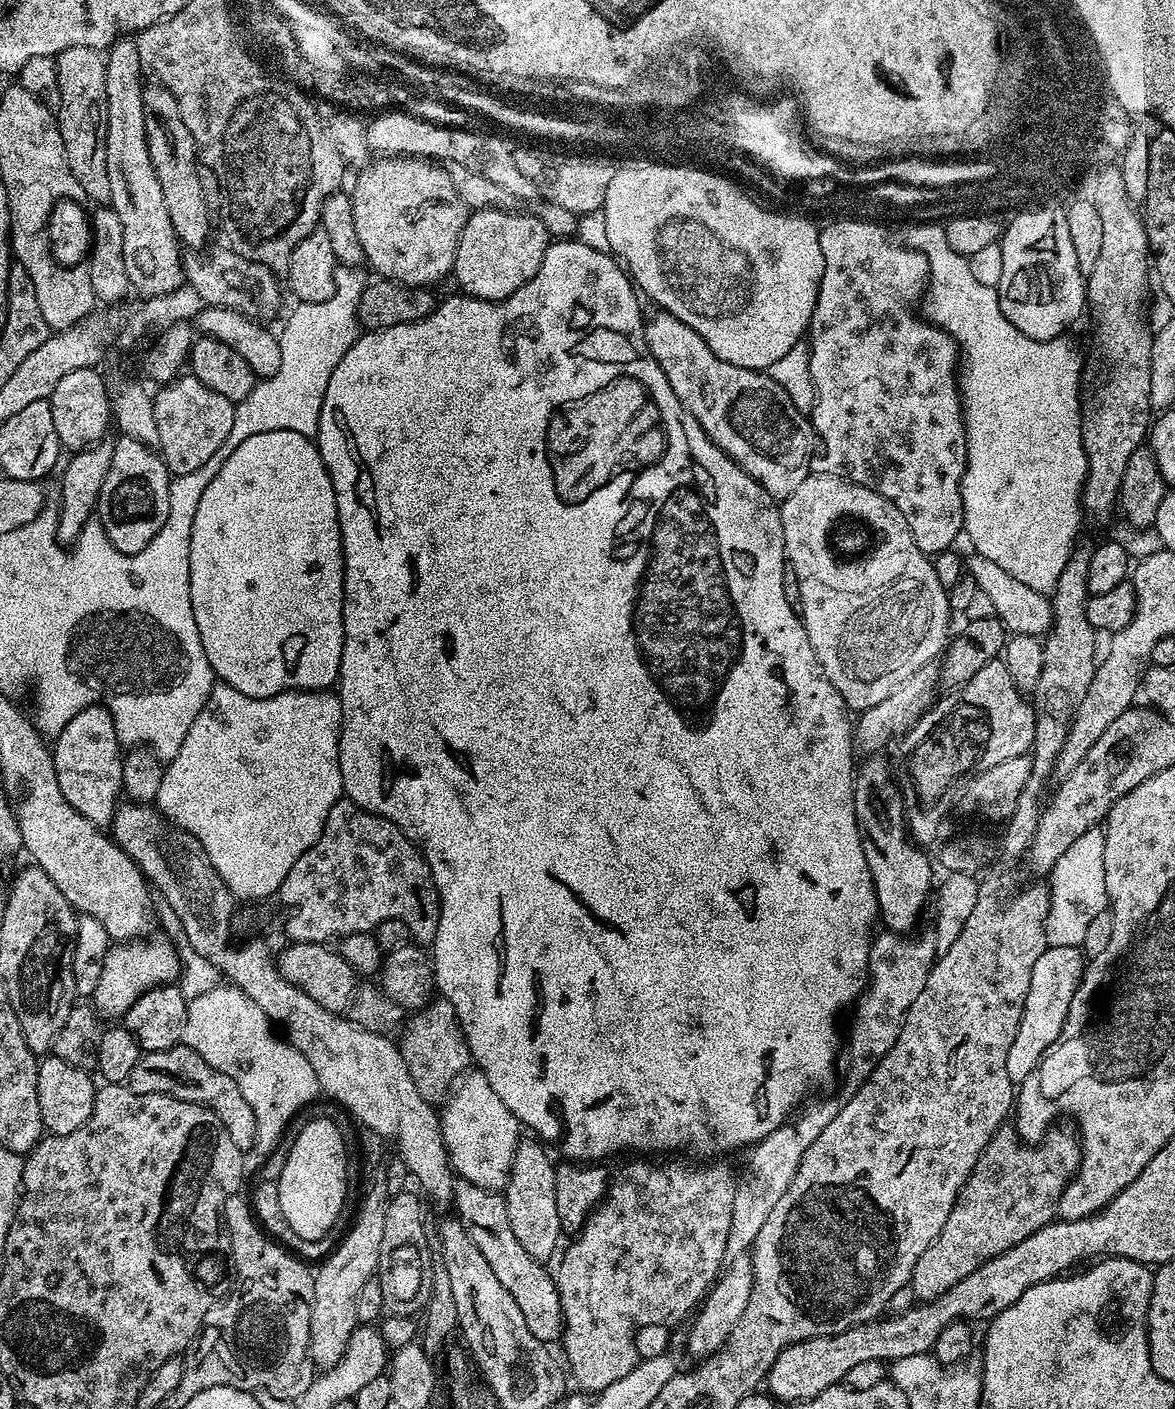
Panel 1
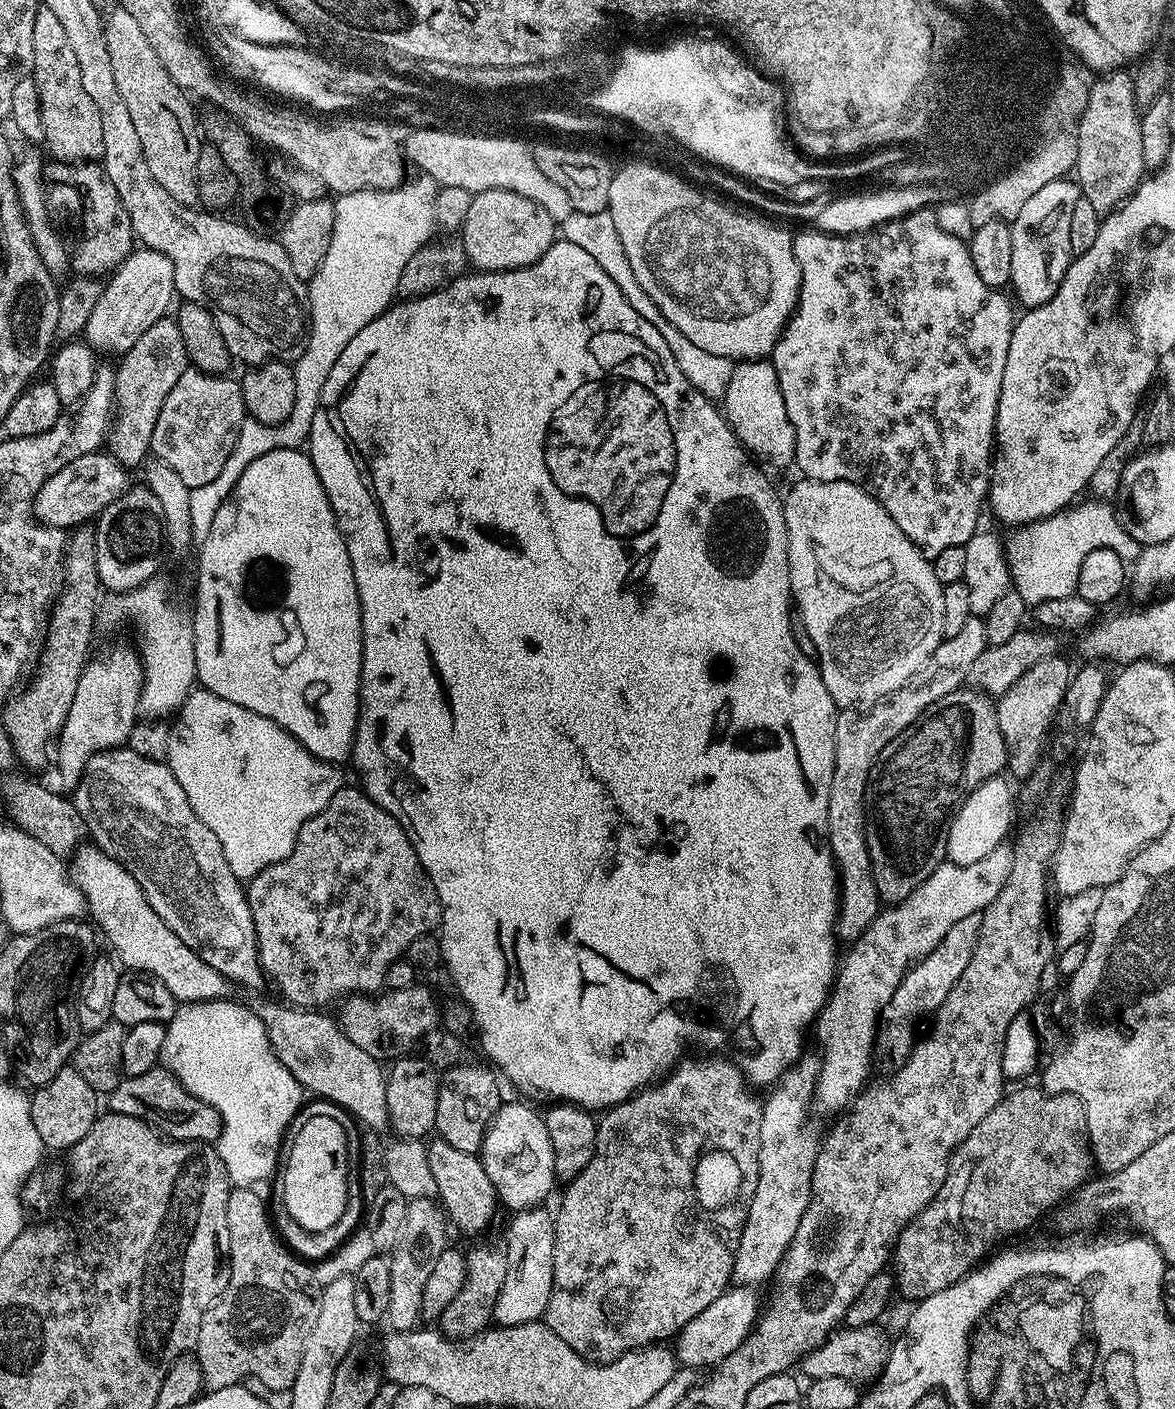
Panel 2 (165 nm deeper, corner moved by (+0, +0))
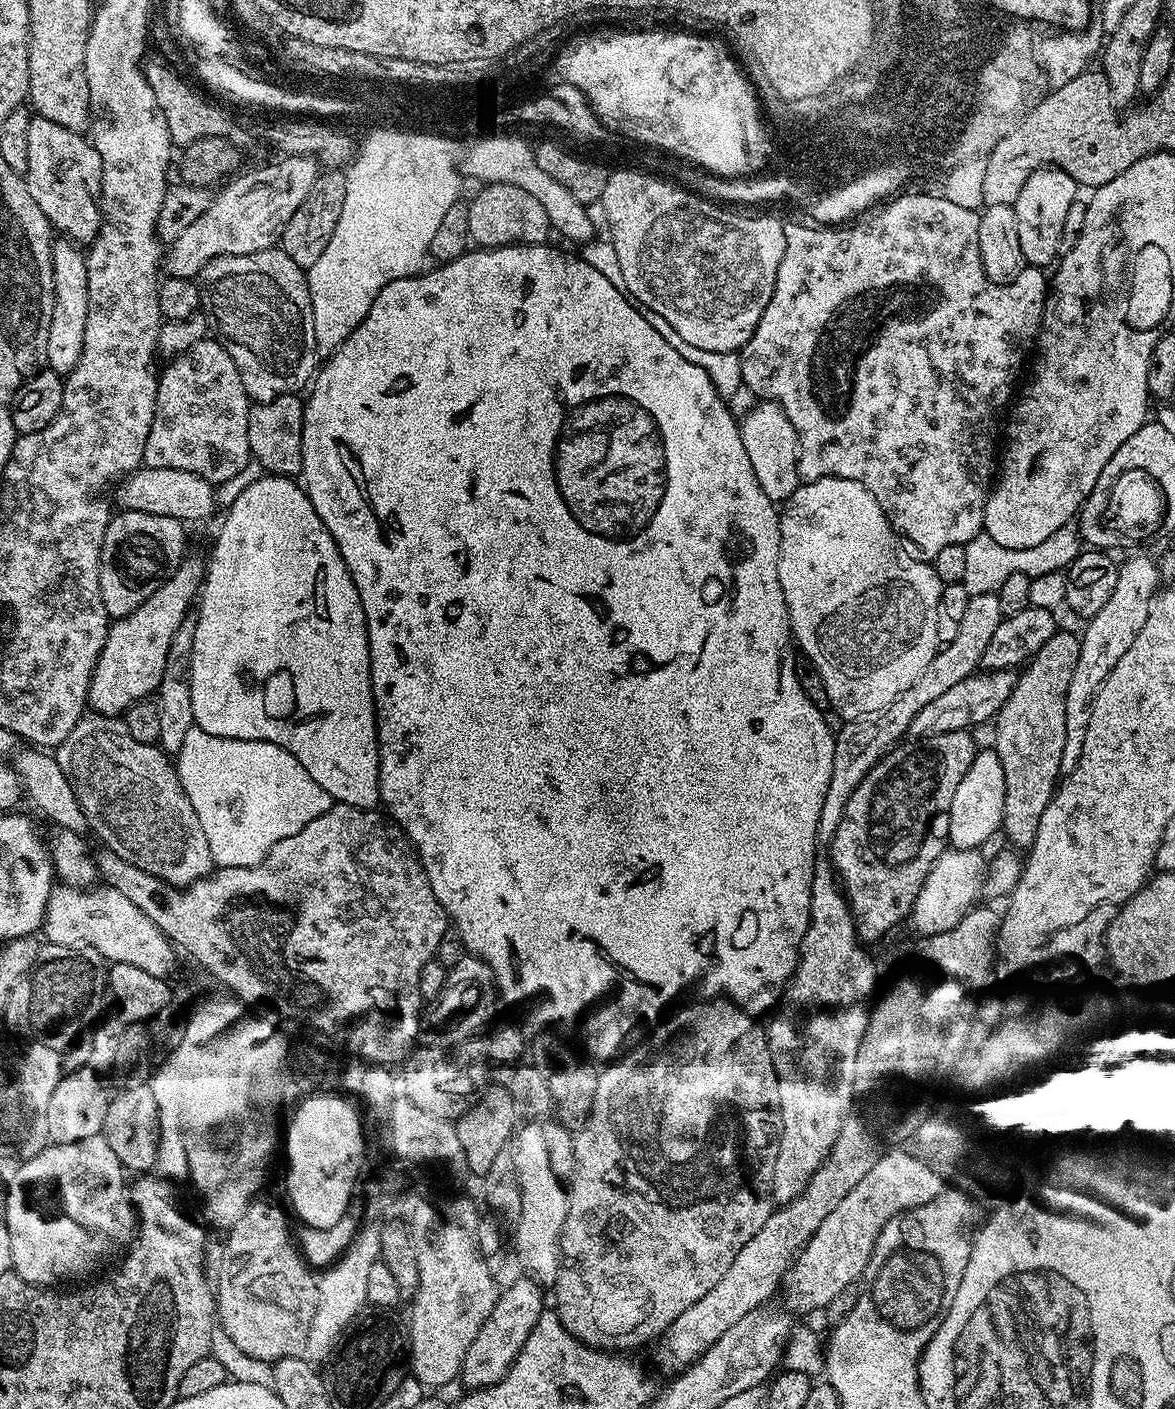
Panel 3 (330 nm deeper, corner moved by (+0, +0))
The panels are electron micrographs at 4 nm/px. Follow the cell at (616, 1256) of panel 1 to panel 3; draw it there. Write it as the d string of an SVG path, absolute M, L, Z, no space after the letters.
M700 998L697 1004L679 1008L675 1009L677 1012L672 1017L669 1015L661 1019L653 1027L657 1028L633 1052L625 1051L605 1067L609 1067L605 1072L603 1069L597 1075L590 1118L586 1118L572 1142L572 1171L566 1181L568 1209L566 1222L560 1231L559 1271L554 1281L554 1311L571 1336L592 1348L632 1350L628 1348L636 1348L647 1340L652 1342L659 1338L670 1322L682 1314L682 1310L694 1306L694 1302L714 1290L717 1282L722 1282L738 1250L742 1250L742 1246L746 1246L746 1242L750 1242L750 1238L762 1230L762 1222L766 1222L774 1211L772 1183L780 1141L780 1103L768 1033L756 1021L759 1019L753 1013L743 1012L727 998Z

